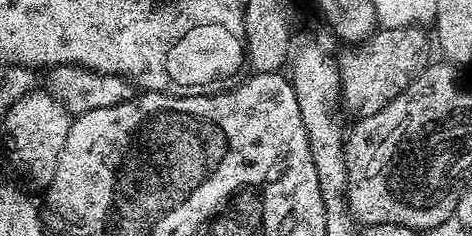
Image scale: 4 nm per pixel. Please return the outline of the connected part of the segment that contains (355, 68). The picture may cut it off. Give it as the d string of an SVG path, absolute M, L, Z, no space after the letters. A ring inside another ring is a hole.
M422 25L379 28L361 42L348 45L337 54L341 79L341 102L358 112L379 109L404 90L423 69L427 54L427 34Z

